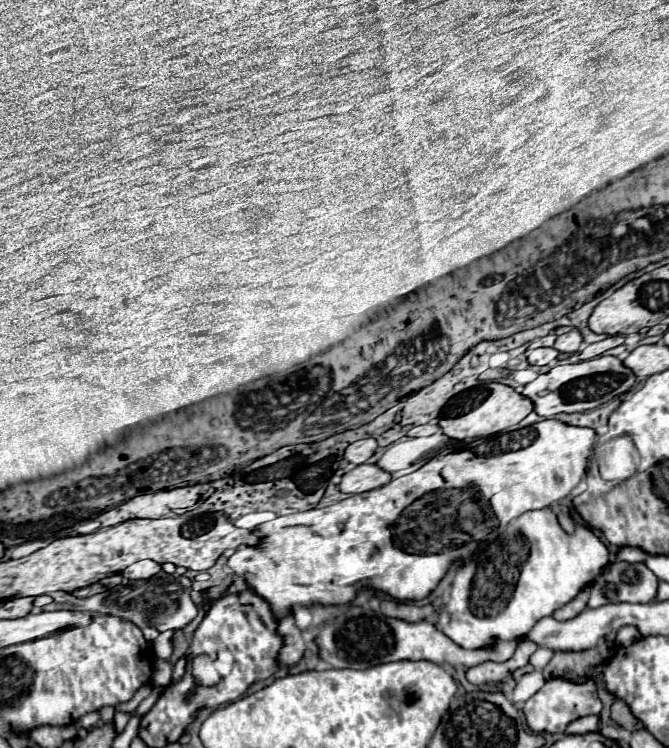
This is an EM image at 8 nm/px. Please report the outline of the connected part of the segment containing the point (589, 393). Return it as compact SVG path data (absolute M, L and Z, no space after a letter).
M596 356L578 364L558 364L550 372L540 374L536 380L518 386L518 392L534 402L534 412L542 418L554 418L560 412L586 412L598 408L622 394L636 384L636 376L616 356Z

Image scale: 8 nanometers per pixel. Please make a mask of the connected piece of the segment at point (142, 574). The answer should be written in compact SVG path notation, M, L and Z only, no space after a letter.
M138 560L132 566L128 566L122 576L130 578L130 580L148 580L150 576L160 572L160 564L156 564L154 560Z

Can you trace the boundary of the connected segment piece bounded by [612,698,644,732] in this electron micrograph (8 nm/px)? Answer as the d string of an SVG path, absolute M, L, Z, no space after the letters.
M616 698L614 704L612 704L612 720L618 722L622 728L630 730L630 732L634 732L634 730L638 730L638 728L644 728L642 722L632 716L628 704L626 704L624 700L618 700L618 698Z

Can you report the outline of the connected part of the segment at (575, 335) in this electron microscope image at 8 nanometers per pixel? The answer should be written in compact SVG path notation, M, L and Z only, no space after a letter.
M574 328L574 330L570 330L568 334L558 336L556 342L554 342L554 348L556 348L558 352L574 354L574 352L578 352L578 346L580 346L580 344L582 344L582 336L580 336L580 332Z

